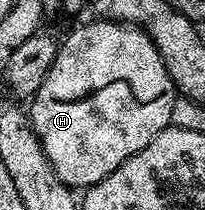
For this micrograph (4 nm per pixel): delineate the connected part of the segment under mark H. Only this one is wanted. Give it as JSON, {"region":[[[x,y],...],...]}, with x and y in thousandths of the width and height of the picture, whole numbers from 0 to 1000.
{"region":[[[527,95],[376,114],[356,133],[361,143],[322,171],[317,200],[307,181],[307,195],[283,214],[268,286],[249,305],[210,400],[137,490],[132,538],[141,586],[161,595],[171,648],[200,676],[200,705],[259,805],[278,814],[298,871],[341,895],[380,895],[376,886],[429,895],[459,886],[483,857],[502,857],[541,819],[561,819],[561,800],[580,800],[580,781],[600,781],[600,762],[659,743],[659,724],[698,724],[698,705],[717,705],[717,686],[737,686],[737,667],[756,667],[756,648],[776,648],[776,629],[795,629],[834,595],[834,533],[873,476],[873,452],[863,410],[834,381],[756,210],[702,143],[620,105],[537,105]]]}

